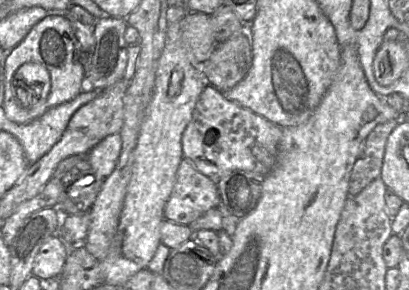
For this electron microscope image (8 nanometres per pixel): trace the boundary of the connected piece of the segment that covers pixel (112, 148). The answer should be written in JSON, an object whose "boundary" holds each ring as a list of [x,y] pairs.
{"boundary":[[[119,133],[107,136],[86,155],[91,169],[103,178],[108,177],[116,167],[121,147],[122,140]]]}

